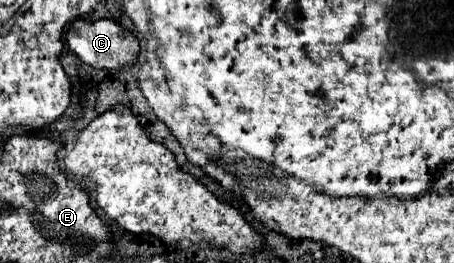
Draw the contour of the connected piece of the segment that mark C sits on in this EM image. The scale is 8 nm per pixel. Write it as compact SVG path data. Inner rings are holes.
M77 18L71 28L65 34L67 46L71 48L71 52L75 52L85 64L93 66L93 68L121 68L121 66L129 66L137 60L139 54L139 42L137 38L127 32L119 22L115 20L85 20L85 18Z

